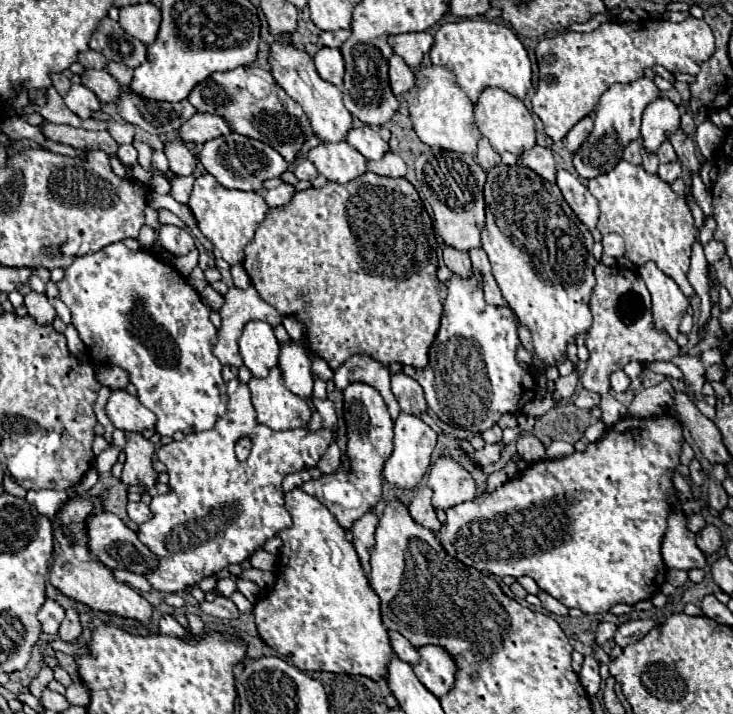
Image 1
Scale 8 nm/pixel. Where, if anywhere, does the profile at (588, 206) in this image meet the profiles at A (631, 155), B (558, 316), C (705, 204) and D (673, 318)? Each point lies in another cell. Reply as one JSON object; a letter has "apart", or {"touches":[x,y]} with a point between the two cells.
{"A":"apart","B":{"touches":[571,208]},"C":"apart","D":"apart"}

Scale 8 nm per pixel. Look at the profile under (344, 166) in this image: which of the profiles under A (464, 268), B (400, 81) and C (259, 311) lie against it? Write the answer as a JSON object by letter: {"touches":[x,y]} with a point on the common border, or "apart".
{"A":"apart","B":"apart","C":"apart"}

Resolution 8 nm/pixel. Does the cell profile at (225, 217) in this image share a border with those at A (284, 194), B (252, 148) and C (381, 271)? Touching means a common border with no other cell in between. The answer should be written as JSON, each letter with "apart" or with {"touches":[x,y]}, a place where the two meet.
{"A":{"touches":[264,201]},"B":{"touches":[232,188]},"C":{"touches":[254,235]}}

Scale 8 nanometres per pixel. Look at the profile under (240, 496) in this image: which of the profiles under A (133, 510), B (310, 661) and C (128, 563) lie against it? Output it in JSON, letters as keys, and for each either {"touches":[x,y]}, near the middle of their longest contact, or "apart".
{"A":{"touches":[147,520]},"B":{"touches":[288,514]},"C":{"touches":[150,550]}}

